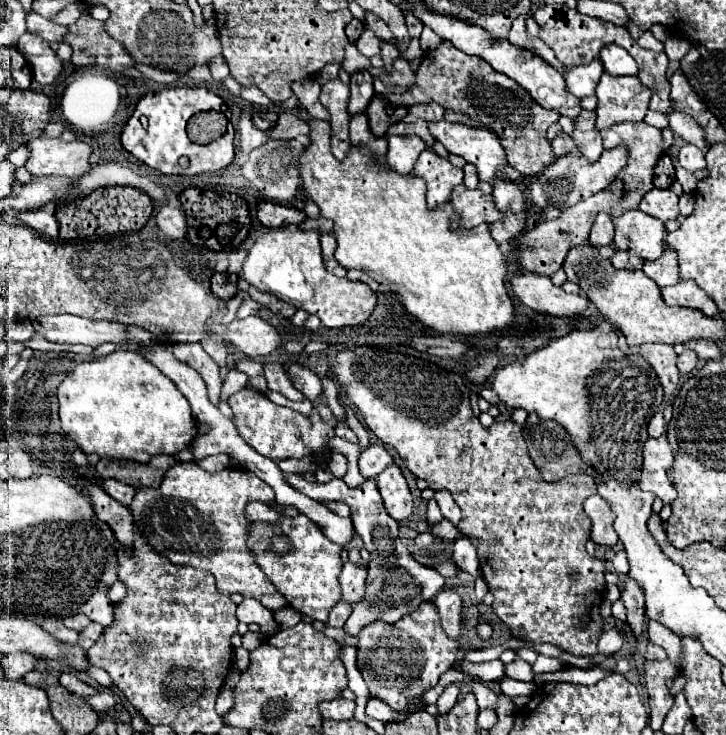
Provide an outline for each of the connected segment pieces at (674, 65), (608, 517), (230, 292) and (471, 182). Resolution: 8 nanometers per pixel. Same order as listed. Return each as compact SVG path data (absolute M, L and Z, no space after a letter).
M670 37L670 39L664 41L664 53L666 53L668 59L670 59L670 65L668 65L666 72L668 79L678 70L678 59L684 57L684 51L690 51L690 43L688 43L686 39Z
M596 493L592 497L586 499L584 503L584 513L590 517L592 521L592 529L590 529L590 539L596 545L606 545L612 547L618 543L618 535L612 529L612 511L610 505Z
M216 273L212 277L212 293L222 301L230 301L238 293L238 275Z
M466 163L466 167L464 167L464 185L466 185L468 189L476 189L476 187L478 187L476 167L470 165L470 163Z

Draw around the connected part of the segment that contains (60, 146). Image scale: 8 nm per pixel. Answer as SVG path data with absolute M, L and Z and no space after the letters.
M38 137L28 143L30 157L26 169L32 175L68 175L72 179L90 171L88 157L92 147L84 141L62 141L50 137Z

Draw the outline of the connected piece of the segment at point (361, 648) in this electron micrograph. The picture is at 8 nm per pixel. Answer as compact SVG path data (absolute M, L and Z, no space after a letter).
M432 601L422 603L412 615L400 619L400 623L372 623L370 627L364 627L358 639L358 667L370 693L396 711L414 705L420 695L432 689L438 683L438 677L454 665L456 653L460 651L460 643L446 639Z

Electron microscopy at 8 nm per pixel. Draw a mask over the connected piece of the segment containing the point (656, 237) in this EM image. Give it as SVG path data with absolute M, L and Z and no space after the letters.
M640 209L616 217L614 231L614 247L642 259L658 259L666 247L664 223L642 213Z

